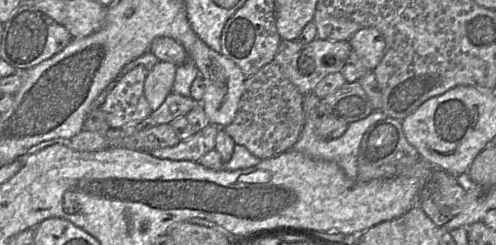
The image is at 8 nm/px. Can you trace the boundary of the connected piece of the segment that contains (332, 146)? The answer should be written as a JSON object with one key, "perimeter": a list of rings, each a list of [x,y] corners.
{"perimeter":[[[313,92],[304,94],[303,110],[305,115],[305,124],[298,140],[291,149],[301,152],[306,156],[314,159],[334,162],[342,169],[342,171],[348,178],[356,180],[357,159],[362,137],[371,125],[380,120],[383,120],[387,116],[381,110],[373,110],[365,118],[349,123],[347,129],[340,137],[332,140],[323,140],[316,134],[316,123],[319,118],[317,111],[319,101],[320,98],[318,98]]]}

